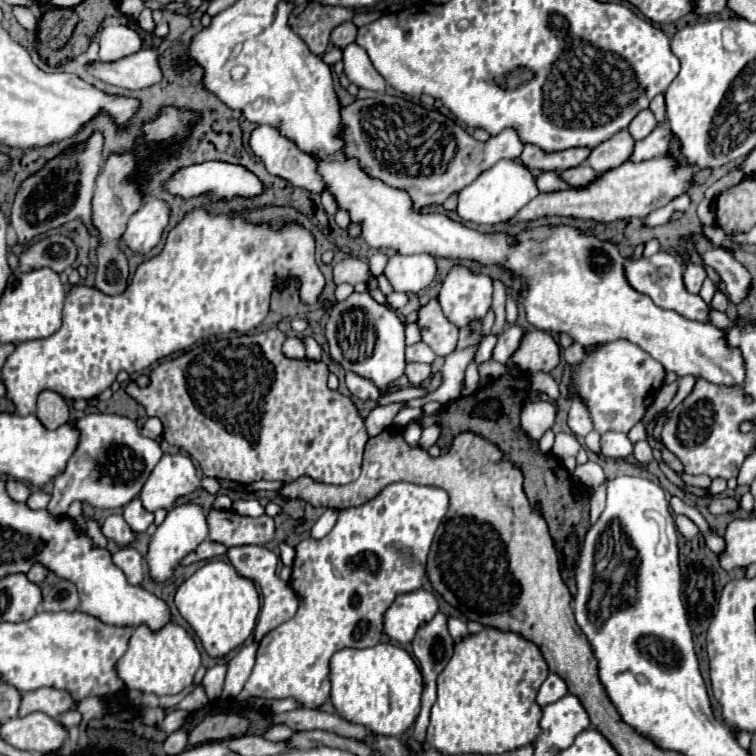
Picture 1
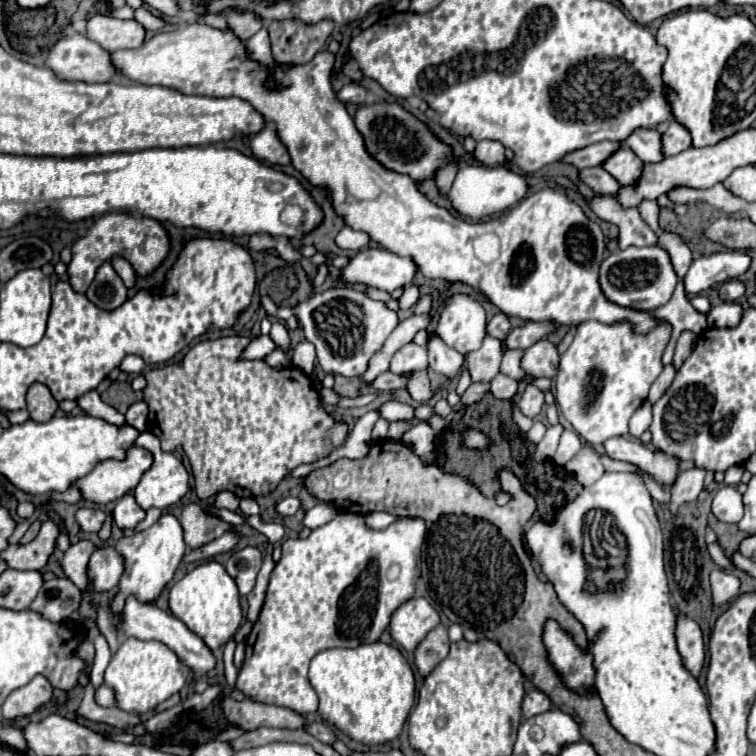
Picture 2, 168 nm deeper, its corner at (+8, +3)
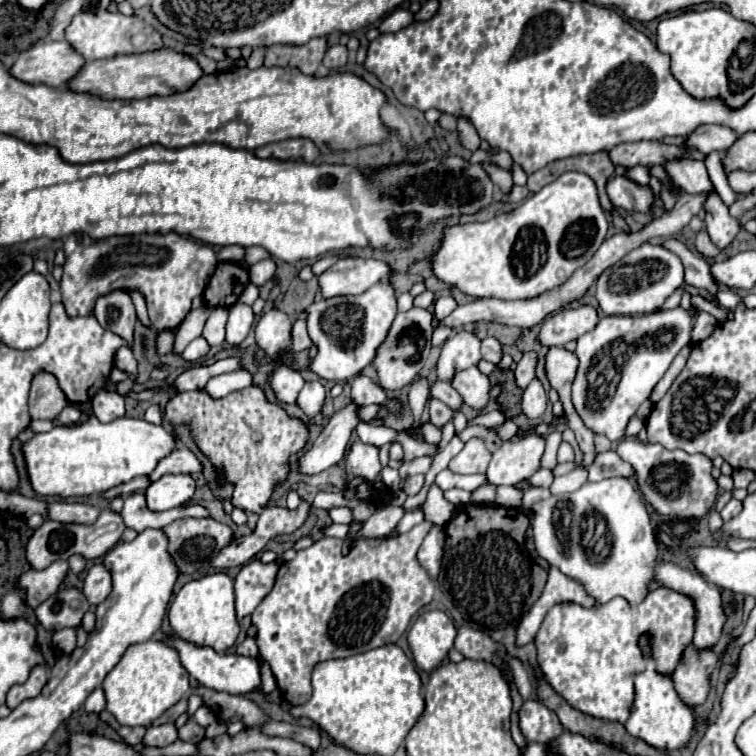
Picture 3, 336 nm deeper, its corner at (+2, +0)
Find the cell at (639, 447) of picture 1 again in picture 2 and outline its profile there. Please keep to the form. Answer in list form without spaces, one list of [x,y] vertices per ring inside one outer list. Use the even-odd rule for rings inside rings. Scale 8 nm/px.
[[[589,320],[577,326],[573,344],[561,354],[555,400],[583,440],[599,446],[611,436],[629,436],[629,418],[645,402],[651,384],[663,370],[661,354],[669,336],[671,326],[665,320],[647,336],[635,334],[627,322],[605,326]]]

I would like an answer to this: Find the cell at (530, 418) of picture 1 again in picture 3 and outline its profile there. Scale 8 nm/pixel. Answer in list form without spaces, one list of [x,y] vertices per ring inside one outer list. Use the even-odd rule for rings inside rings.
[[[533,379],[527,385],[525,393],[523,393],[523,405],[521,405],[523,407],[523,413],[529,419],[539,419],[543,415],[545,407],[547,407],[547,401],[549,399],[547,399],[547,393],[545,393],[541,381],[539,379]]]

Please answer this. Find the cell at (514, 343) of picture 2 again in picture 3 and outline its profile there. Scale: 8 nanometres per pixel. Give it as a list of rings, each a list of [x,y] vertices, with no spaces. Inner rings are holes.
[[[591,305],[561,311],[561,315],[551,315],[549,319],[545,319],[545,323],[541,325],[539,341],[547,347],[563,347],[567,341],[579,339],[583,333],[595,329],[597,323],[599,315]]]

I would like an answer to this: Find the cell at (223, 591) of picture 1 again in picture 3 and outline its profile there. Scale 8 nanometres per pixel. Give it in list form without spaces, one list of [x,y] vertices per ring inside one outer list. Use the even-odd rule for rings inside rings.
[[[213,573],[189,581],[181,587],[169,607],[169,623],[175,635],[179,635],[183,641],[195,643],[199,647],[213,647],[217,653],[225,653],[231,645],[235,645],[239,635],[233,581],[225,573]]]

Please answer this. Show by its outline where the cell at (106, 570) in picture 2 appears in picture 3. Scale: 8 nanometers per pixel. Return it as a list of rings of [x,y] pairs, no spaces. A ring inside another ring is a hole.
[[[99,563],[99,565],[93,565],[85,577],[85,585],[83,585],[83,595],[87,597],[87,601],[91,605],[99,605],[107,599],[109,595],[109,571],[105,571],[105,567]]]

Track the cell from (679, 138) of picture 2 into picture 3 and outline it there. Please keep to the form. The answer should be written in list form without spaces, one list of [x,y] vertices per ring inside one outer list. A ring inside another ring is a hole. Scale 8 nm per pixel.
[[[709,125],[709,127],[699,127],[693,135],[687,137],[689,147],[697,147],[699,151],[711,153],[711,151],[727,151],[735,141],[739,139],[739,135],[723,125]]]

